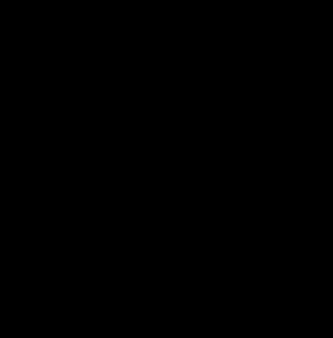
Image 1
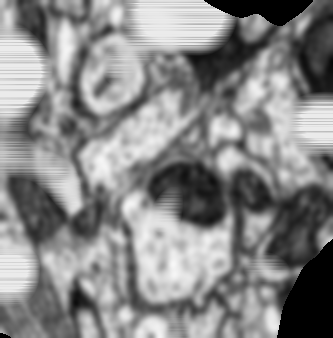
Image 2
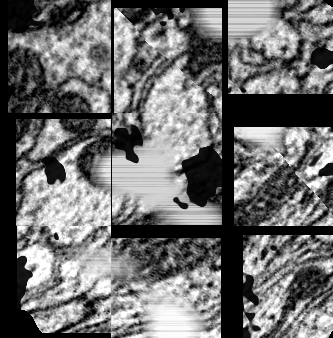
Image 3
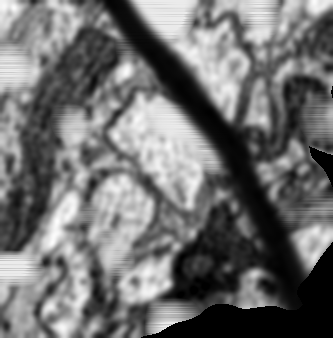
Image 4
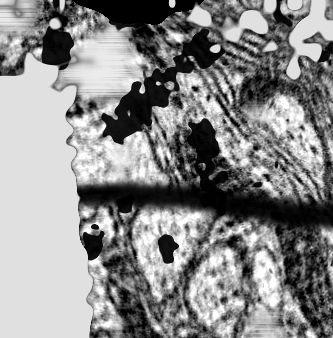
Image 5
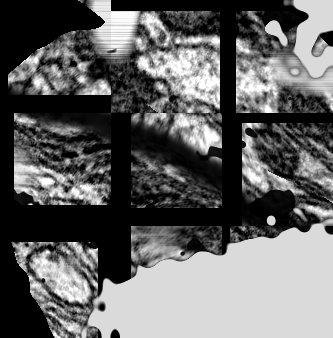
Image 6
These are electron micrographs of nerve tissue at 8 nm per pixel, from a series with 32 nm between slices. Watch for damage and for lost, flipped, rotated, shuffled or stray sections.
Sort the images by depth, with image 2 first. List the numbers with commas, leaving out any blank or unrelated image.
2, 3, 4, 5, 6

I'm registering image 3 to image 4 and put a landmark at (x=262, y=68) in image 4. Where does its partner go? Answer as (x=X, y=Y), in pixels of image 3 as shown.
(x=23, y=165)

